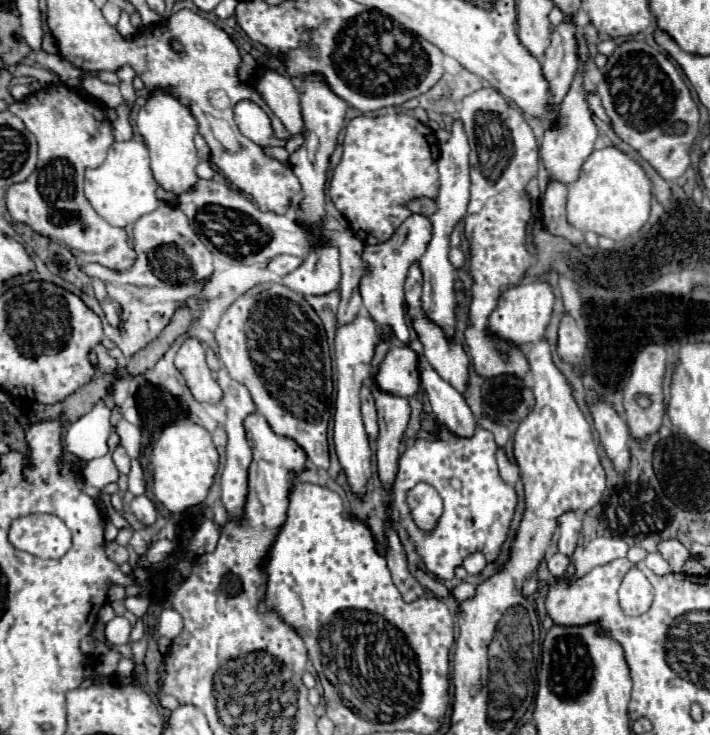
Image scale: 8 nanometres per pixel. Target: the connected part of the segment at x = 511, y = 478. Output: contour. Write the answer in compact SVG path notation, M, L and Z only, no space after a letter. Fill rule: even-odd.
M497 448L497 464L499 464L499 472L501 472L501 478L507 482L507 484L515 484L517 478L519 478L519 468L515 462L511 462L505 454L503 448Z

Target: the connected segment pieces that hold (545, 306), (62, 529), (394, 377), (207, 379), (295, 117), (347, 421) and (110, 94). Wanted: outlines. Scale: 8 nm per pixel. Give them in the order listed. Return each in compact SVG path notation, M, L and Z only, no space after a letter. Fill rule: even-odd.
M547 280L511 286L501 294L495 312L489 316L489 328L497 336L511 340L519 346L537 342L545 334L545 328L547 328L551 314L553 314L553 306L555 306L555 294L553 294L553 286Z
M29 514L11 524L9 542L39 558L61 558L71 548L71 530L57 516Z
M409 346L389 348L381 364L377 366L377 372L373 374L373 380L381 392L403 398L413 396L421 388L417 352L411 350Z
M187 338L175 356L175 368L181 372L187 388L197 402L219 404L223 390L211 378L211 370L205 362L205 350L197 338Z
M265 70L259 74L253 88L259 92L259 96L263 96L265 104L283 122L291 136L305 132L301 108L297 108L299 92L289 76L283 76L275 70Z
M357 314L351 324L343 324L337 328L335 336L335 358L337 358L337 404L333 416L333 442L339 464L347 476L347 484L357 498L363 498L367 492L367 482L371 478L371 448L369 438L363 428L361 412L359 412L359 390L363 382L371 376L371 358L375 354L375 346L379 342L379 328L375 320L367 314Z
M93 76L85 78L85 90L91 96L99 98L109 108L117 108L123 102L123 96L121 96L121 92L115 84L105 84L105 82L101 82L99 78L93 78Z

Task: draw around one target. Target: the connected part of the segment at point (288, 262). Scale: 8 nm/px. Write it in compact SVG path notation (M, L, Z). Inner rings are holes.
M279 256L279 258L271 260L267 264L267 268L279 276L285 276L285 274L293 272L297 266L301 266L301 262L303 262L303 258L299 258L299 256Z

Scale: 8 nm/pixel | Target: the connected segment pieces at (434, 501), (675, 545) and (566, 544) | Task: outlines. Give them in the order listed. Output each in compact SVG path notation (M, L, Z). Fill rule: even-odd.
M417 484L409 490L407 502L411 508L411 516L421 530L435 530L439 516L443 514L443 500L439 492L429 484Z
M663 540L663 542L659 542L659 552L669 562L671 572L681 572L685 560L689 556L693 556L679 540Z
M565 512L557 518L559 528L559 552L573 556L573 550L577 546L577 538L581 534L581 518L577 512Z

